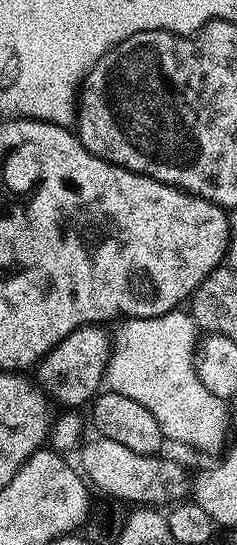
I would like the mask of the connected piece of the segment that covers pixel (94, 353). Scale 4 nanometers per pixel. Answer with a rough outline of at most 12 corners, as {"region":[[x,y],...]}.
{"region":[[100,324],[79,326],[34,374],[64,408],[91,403],[114,347]]}

